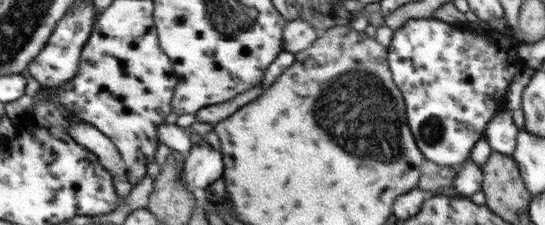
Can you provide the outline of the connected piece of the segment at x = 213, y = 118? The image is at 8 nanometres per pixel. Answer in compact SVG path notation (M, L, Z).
M262 83L256 84L254 88L238 94L238 96L233 97L230 101L204 106L203 109L199 109L198 112L194 113L194 120L214 125L227 118L230 114L233 114L233 111L237 110L240 106L255 100L264 90L265 86L262 86Z

